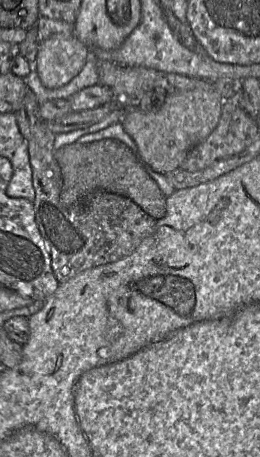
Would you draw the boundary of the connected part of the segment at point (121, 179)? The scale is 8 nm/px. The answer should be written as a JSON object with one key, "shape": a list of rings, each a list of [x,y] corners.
{"shape":[[[103,138],[96,142],[77,140],[56,149],[54,157],[62,175],[62,204],[71,205],[92,191],[103,190],[129,198],[156,221],[165,216],[167,197],[124,142],[114,138]]]}

